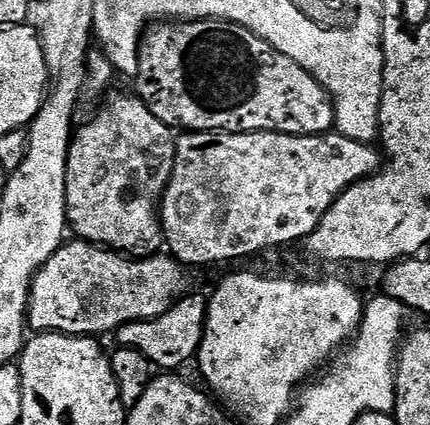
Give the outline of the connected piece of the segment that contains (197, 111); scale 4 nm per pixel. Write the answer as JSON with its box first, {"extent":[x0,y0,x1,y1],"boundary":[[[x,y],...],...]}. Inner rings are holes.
{"extent":[134,20,336,136],"boundary":[[[180,20],[179,22],[156,22],[140,38],[140,73],[134,77],[135,91],[148,109],[163,124],[173,130],[190,132],[285,132],[291,136],[319,136],[333,131],[336,122],[336,106],[327,90],[312,77],[294,58],[282,54],[270,42],[251,32],[246,26],[229,20]]]}

